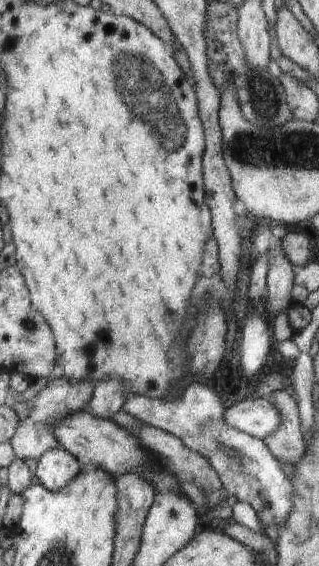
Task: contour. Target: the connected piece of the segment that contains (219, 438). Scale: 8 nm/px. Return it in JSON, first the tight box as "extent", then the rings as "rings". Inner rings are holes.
{"extent":[123,381,292,529],"rings":[[[203,381],[189,383],[178,399],[158,400],[133,394],[128,396],[123,405],[123,411],[129,413],[131,417],[172,433],[184,441],[189,449],[208,458],[213,469],[220,474],[229,501],[248,502],[255,509],[258,519],[265,528],[275,523],[279,529],[284,526],[292,508],[292,479],[281,469],[279,461],[263,440],[225,425],[224,409],[213,383]]]}

